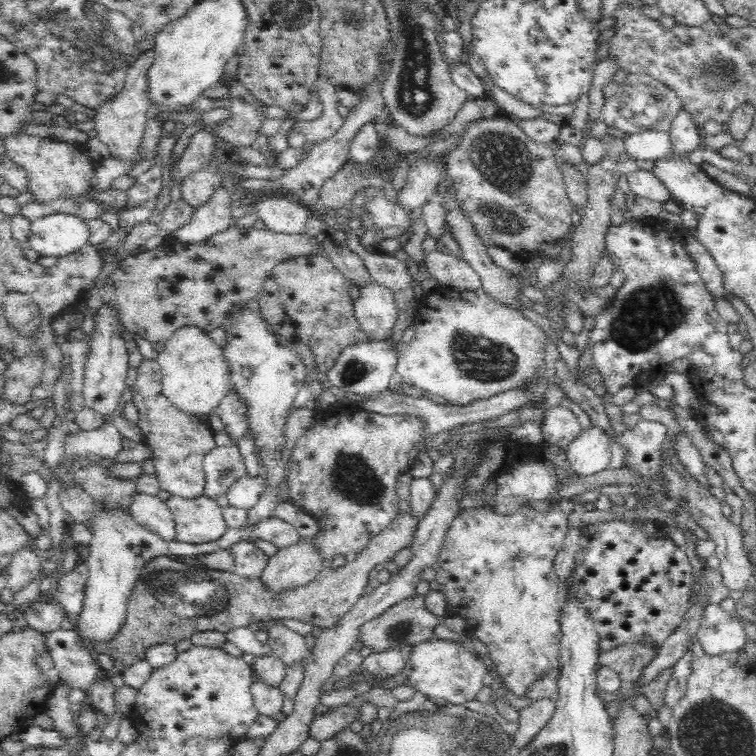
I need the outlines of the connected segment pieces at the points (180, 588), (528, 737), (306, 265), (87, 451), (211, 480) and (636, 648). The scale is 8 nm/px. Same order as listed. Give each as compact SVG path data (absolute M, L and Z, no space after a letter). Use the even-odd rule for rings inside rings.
M410 514L399 516L357 553L356 559L338 568L322 568L316 580L280 596L270 594L259 578L246 580L233 571L222 572L207 566L186 564L168 556L155 556L144 564L132 587L131 603L118 632L106 642L90 639L87 645L93 655L110 656L123 670L140 659L146 659L150 646L174 645L182 638L190 638L192 634L205 630L225 633L248 627L251 622L282 618L294 618L324 629L334 626L365 595L368 572L377 564L393 558L398 550L411 545L417 524L418 521Z
M542 698L542 700L536 700L531 707L528 706L519 711L519 719L516 720L518 729L512 736L512 744L519 753L526 750L530 742L534 742L534 738L548 724L555 710L556 702L551 698Z
M321 253L290 257L277 264L257 299L275 334L287 342L308 346L320 373L328 375L346 348L371 341L356 318L350 281Z
M114 424L103 425L100 429L94 431L81 431L76 435L68 434L68 436L66 436L66 460L69 459L69 456L83 456L87 458L88 455L100 455L104 458L114 458L125 448L125 444L123 443L124 438L114 427Z
M217 446L204 457L203 471L205 496L213 499L216 494L224 494L237 478L245 475L239 447Z
M626 644L609 652L600 653L597 658L597 670L609 668L618 674L623 685L627 685L638 678L641 670L658 651L650 644Z

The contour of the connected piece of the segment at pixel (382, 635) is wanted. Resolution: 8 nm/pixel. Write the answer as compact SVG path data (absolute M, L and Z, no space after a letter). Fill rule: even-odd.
M414 595L406 598L398 604L395 604L390 610L386 610L382 616L366 622L360 630L360 636L357 640L363 641L365 646L374 649L374 653L382 652L386 648L401 648L406 645L420 645L422 642L427 642L434 639L433 626L442 624L442 619L434 617L432 613L426 609L426 595Z

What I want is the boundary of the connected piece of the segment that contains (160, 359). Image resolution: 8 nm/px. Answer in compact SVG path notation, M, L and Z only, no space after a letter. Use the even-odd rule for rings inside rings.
M184 326L165 342L164 349L158 353L157 362L162 374L162 389L166 399L184 415L204 418L216 411L220 402L231 394L230 381L228 381L228 367L223 358L223 348L214 343L208 333L195 326Z

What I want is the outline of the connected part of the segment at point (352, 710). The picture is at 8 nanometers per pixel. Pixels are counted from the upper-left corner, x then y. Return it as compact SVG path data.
M351 703L331 707L327 712L315 715L310 724L310 735L321 741L334 738L338 732L359 720L360 715L360 707Z

